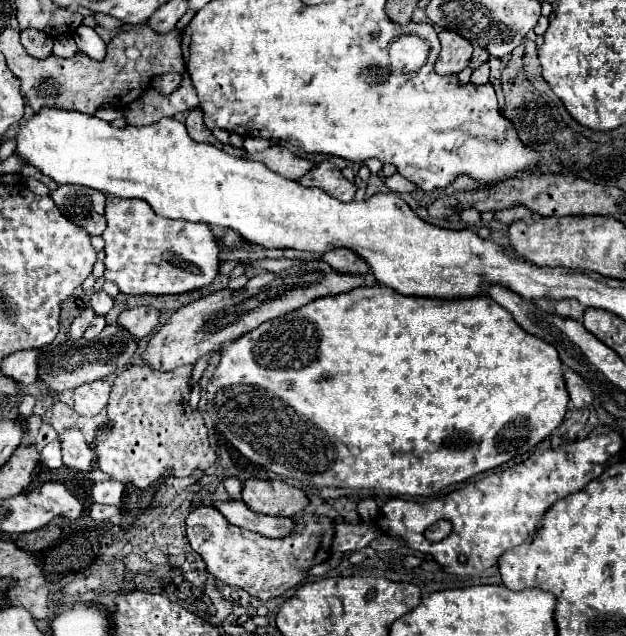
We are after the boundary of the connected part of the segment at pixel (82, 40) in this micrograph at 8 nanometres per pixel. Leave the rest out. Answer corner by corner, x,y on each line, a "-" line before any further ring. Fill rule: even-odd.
78,26
78,30
74,32
74,40
78,44
78,50
88,54
90,58
104,58
106,54
106,44
102,42
102,38
94,32
94,28
88,26

